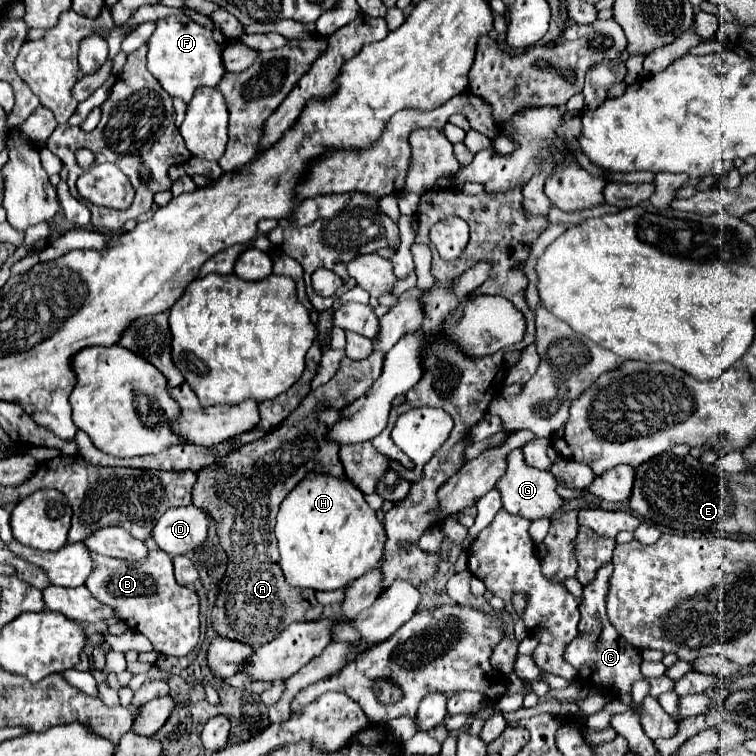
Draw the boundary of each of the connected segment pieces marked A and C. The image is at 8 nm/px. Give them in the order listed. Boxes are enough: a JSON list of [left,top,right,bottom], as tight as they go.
[[193,354,383,646],[565,564,641,694]]

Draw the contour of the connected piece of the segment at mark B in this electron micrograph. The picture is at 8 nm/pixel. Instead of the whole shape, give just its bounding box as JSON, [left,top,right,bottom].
[85,550,199,656]

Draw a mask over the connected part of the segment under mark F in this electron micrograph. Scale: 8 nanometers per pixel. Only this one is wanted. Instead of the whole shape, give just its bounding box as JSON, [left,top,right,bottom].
[147,16,227,102]

